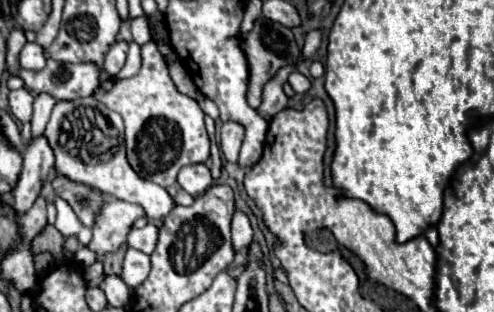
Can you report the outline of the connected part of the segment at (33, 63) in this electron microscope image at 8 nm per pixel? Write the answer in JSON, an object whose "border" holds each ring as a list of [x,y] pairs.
{"border":[[[26,43],[20,51],[20,65],[30,71],[42,71],[46,67],[44,49],[38,43]]]}

